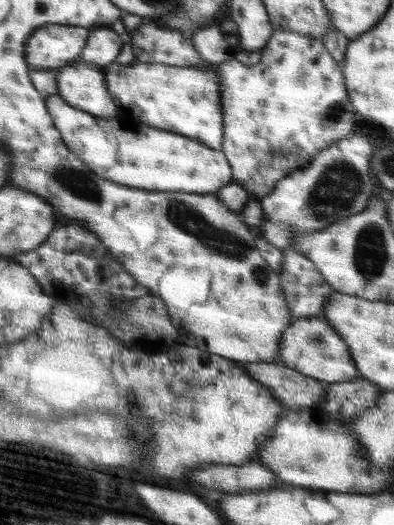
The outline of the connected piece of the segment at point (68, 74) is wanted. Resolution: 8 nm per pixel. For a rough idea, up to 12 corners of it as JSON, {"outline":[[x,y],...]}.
{"outline":[[88,63],[56,70],[68,105],[114,118],[118,105],[102,68]]}

